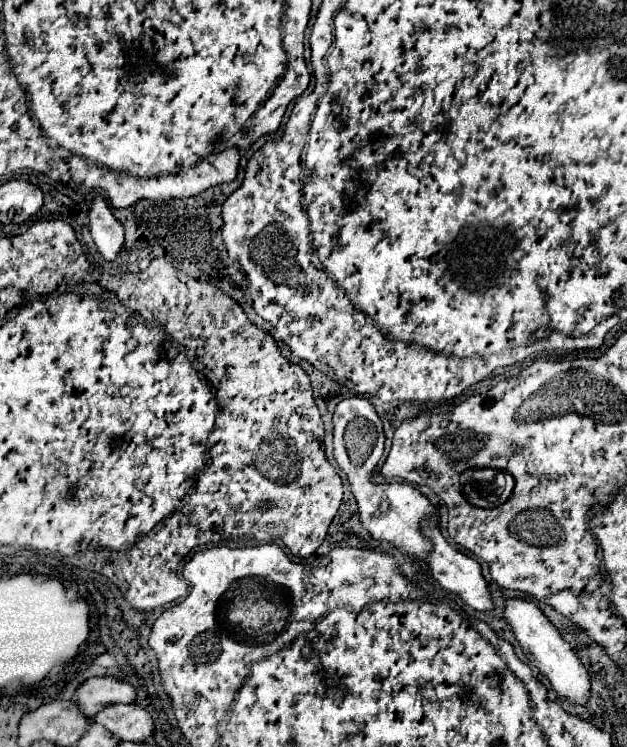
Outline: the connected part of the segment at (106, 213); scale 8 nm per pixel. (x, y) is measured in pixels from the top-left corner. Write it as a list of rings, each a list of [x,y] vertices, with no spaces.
[[[99,194],[93,198],[89,208],[89,232],[99,254],[105,260],[115,260],[117,252],[123,246],[123,226],[111,214],[105,198]]]

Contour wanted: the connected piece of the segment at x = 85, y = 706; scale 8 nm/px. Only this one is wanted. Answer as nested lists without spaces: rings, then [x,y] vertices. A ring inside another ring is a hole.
[[[89,678],[83,684],[79,684],[73,692],[73,702],[83,712],[83,716],[91,718],[99,708],[105,708],[115,702],[133,702],[135,700],[135,688],[131,684],[125,684],[115,678]]]

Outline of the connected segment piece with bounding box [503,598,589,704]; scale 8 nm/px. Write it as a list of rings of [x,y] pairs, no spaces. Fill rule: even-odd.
[[[507,598],[503,606],[503,618],[511,626],[515,640],[521,644],[523,652],[529,656],[531,662],[551,680],[553,690],[559,696],[573,700],[575,704],[585,704],[589,698],[589,674],[587,668],[579,662],[571,646],[561,638],[559,630],[543,616],[543,612],[529,600],[523,598]]]

